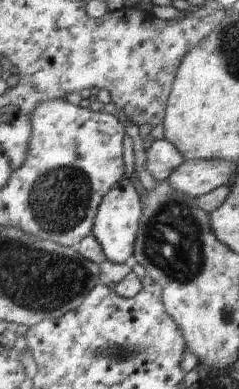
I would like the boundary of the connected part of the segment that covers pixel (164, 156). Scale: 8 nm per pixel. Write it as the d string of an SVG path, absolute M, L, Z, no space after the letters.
M168 139L155 140L146 150L146 170L156 181L166 180L187 158Z

